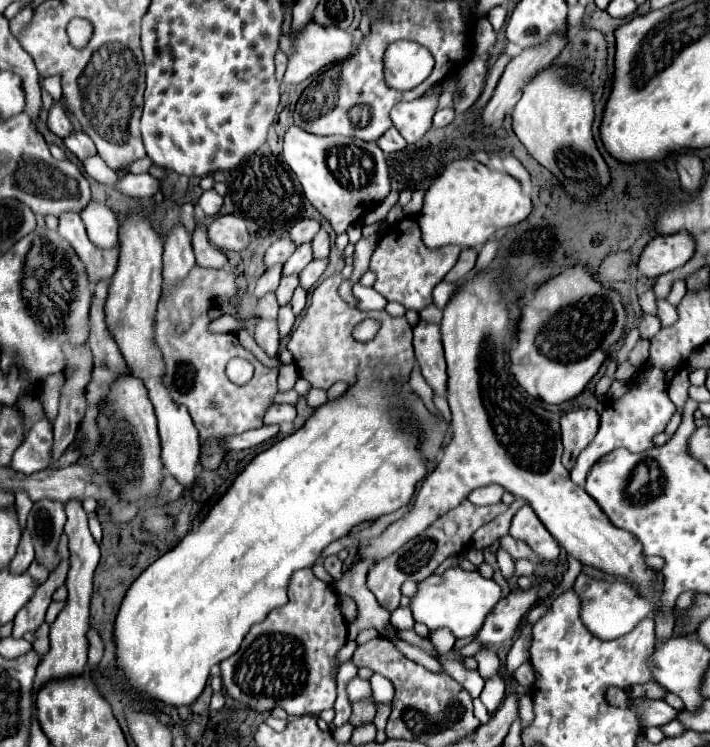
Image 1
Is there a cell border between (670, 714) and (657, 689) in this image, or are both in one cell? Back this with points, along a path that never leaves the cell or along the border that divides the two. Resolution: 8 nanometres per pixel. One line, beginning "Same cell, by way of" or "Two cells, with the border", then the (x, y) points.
Two cells, with the border (631, 700), (664, 699)

